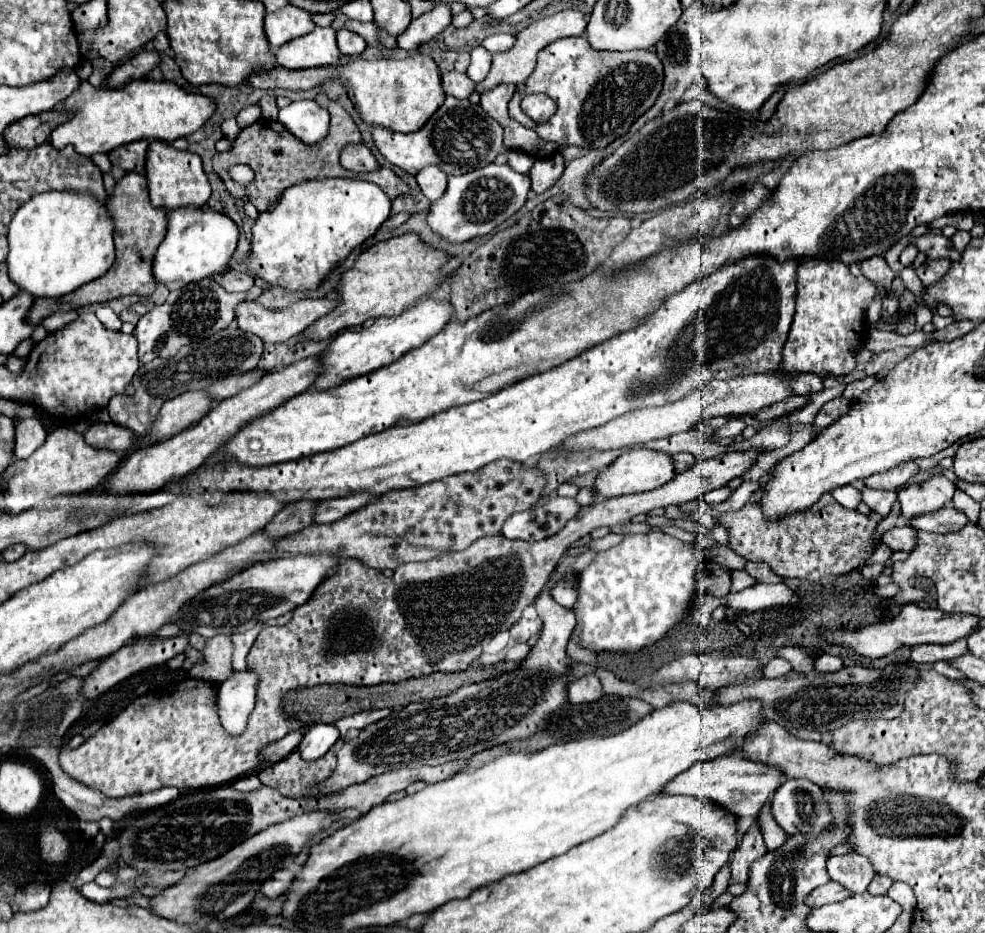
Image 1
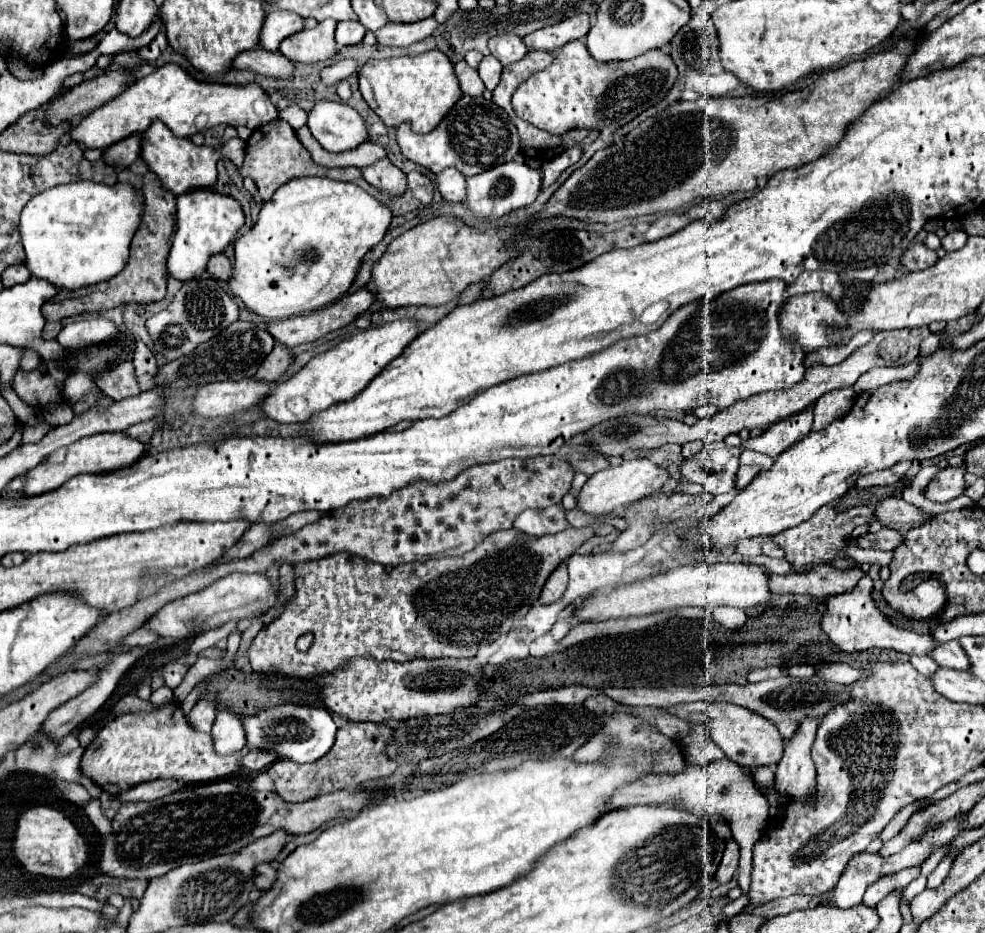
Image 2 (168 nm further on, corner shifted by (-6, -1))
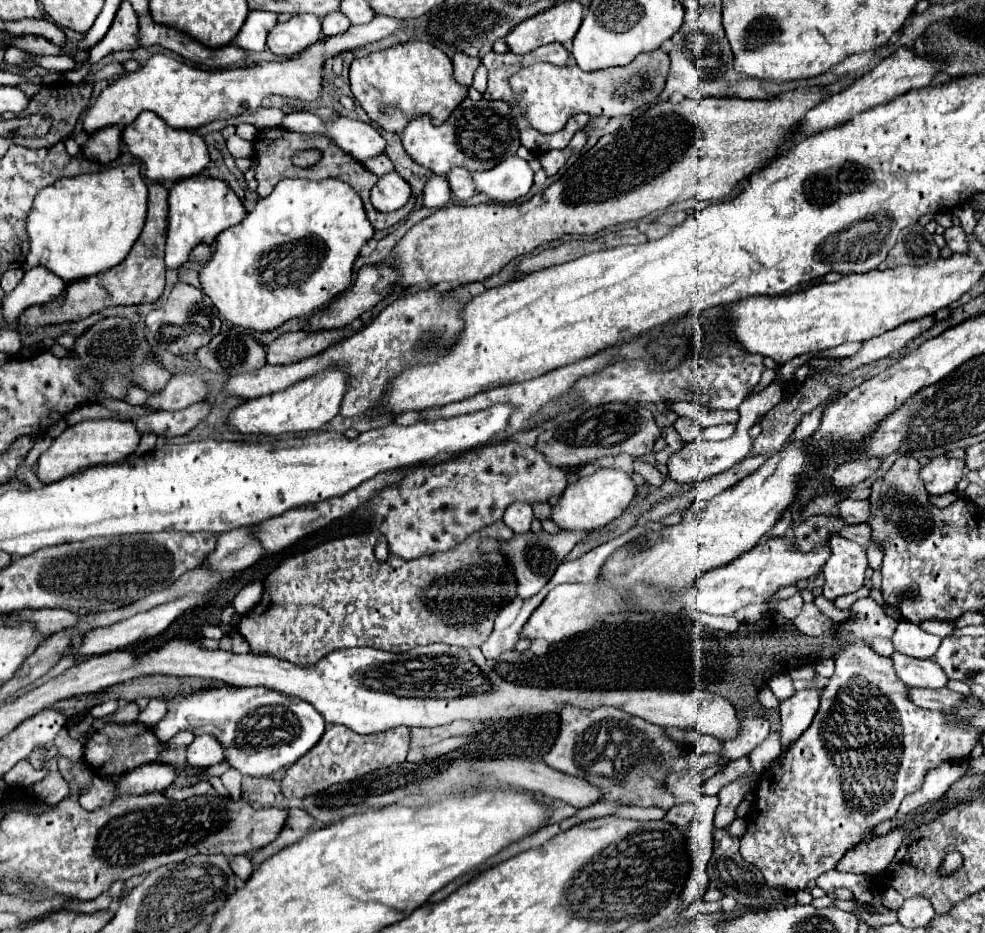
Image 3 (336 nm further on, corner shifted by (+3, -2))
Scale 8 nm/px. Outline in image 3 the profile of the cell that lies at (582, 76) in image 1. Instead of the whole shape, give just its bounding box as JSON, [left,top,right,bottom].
[510,50,670,134]

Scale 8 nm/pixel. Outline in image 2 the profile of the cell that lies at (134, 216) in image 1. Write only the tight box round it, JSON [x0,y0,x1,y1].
[43,171,175,321]

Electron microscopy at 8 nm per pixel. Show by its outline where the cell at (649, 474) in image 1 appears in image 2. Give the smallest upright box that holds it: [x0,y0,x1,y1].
[577,457,669,515]

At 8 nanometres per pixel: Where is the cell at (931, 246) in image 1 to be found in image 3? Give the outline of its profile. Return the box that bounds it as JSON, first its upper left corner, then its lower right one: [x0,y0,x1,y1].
[944,226,966,252]

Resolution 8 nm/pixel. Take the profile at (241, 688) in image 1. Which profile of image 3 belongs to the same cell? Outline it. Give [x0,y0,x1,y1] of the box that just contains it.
[186,736,224,770]

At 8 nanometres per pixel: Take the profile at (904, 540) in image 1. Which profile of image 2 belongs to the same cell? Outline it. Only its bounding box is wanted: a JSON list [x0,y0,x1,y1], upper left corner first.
[859,527,903,551]

